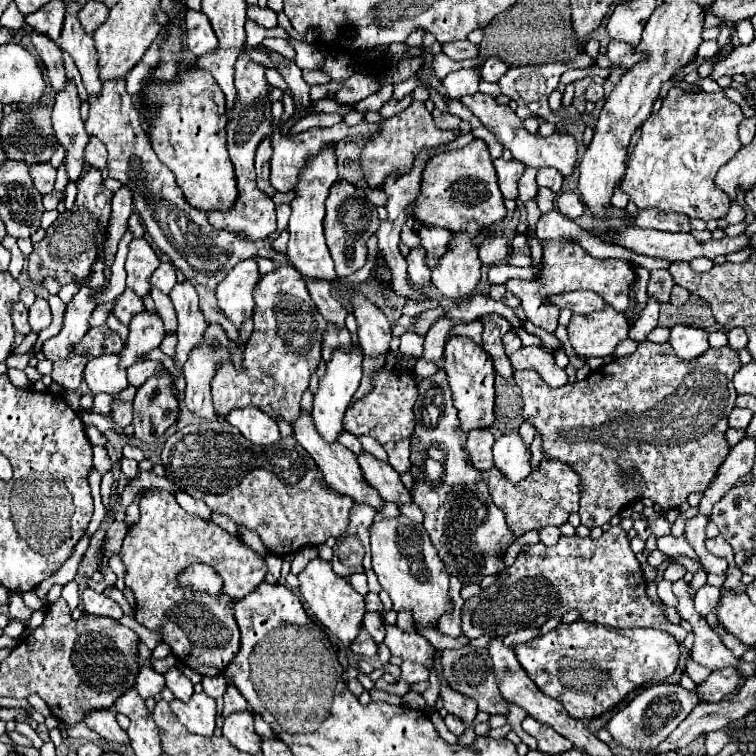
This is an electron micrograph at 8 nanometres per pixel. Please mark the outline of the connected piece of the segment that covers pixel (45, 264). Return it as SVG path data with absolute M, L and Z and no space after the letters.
M91 167L85 173L85 177L77 183L77 187L79 187L79 193L77 193L75 211L65 211L63 215L59 215L59 219L47 229L45 239L33 245L33 253L27 259L27 273L31 281L37 285L43 283L47 275L55 277L61 285L77 283L89 273L97 257L97 243L103 239L103 233L109 225L113 193L105 189L101 171L95 167Z

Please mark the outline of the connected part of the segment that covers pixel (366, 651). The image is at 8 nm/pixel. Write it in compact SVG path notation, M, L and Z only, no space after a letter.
M365 627L359 629L359 635L351 641L349 647L355 655L361 655L361 657L375 657L375 653L377 653L377 645L371 639L371 635L367 635Z

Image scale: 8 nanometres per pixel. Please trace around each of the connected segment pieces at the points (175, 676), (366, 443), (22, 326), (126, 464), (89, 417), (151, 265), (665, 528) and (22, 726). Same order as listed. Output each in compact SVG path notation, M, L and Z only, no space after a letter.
M171 667L165 673L165 679L167 679L167 687L171 689L171 693L177 699L181 699L181 701L189 701L191 699L191 695L193 695L193 683L177 667Z
M369 436L358 437L363 449L381 461L388 461L387 453L382 445Z
M19 301L15 303L15 307L11 309L11 317L13 317L13 323L15 323L15 329L23 335L27 335L31 331L29 323L27 323L27 307Z
M121 459L121 471L127 479L135 479L139 475L139 463L131 459Z
M85 414L81 417L84 427L95 426L101 433L107 429L113 429L115 433L123 433L123 429L113 421L108 421L104 416L99 414Z
M141 237L133 239L129 243L129 257L125 261L127 271L127 287L131 287L139 297L147 295L151 291L149 277L159 267L157 253L151 249L151 245Z
M657 517L649 527L651 527L651 533L655 537L663 537L663 535L669 535L671 533L671 523L665 517Z
M17 722L16 731L27 737L29 740L31 740L34 747L35 747L35 741L37 739L37 747L35 747L37 750L39 750L40 747L42 746L43 744L42 740L39 738L36 731L28 723Z

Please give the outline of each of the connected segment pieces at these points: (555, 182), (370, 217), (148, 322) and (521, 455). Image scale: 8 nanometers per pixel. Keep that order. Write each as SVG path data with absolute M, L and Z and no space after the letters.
M547 167L547 169L539 169L539 175L537 175L537 185L539 187L547 187L551 189L553 193L561 193L561 185L563 185L563 177L559 171Z
M339 179L331 187L331 195L327 199L327 215L325 215L325 239L327 247L335 261L335 273L337 277L349 277L355 271L359 271L367 261L367 241L369 237L379 229L379 217L377 207L367 201L365 191L355 187L353 183Z
M143 311L139 315L135 315L135 319L131 319L129 323L129 339L127 339L127 347L121 351L121 367L129 367L137 361L141 361L141 357L145 353L149 353L151 349L157 349L161 345L165 337L165 329L163 329L163 321L157 313L149 313Z
M517 431L501 435L493 445L495 467L509 479L521 481L531 473L531 451Z

